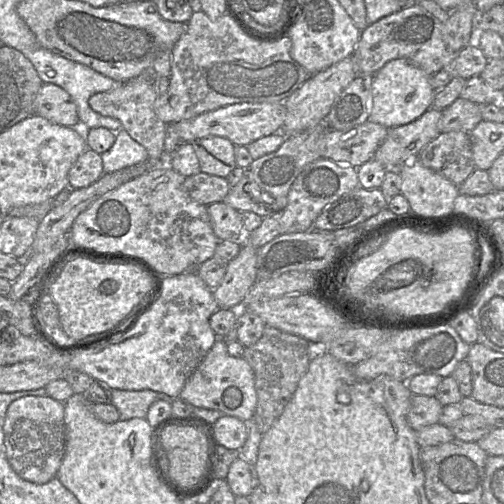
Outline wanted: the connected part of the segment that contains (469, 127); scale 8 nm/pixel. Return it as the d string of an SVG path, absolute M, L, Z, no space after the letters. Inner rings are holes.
M461 97L442 110L440 133L463 131L470 133L483 120L480 105Z

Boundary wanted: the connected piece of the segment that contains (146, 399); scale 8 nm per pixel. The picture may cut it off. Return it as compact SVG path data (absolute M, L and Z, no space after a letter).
M112 389L111 391L111 404L117 408L121 421L132 418L146 419L149 407L160 399L170 403L174 400L149 389L138 391Z

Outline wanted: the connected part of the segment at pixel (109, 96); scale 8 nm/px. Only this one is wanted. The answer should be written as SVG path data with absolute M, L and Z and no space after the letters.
M151 67L136 78L122 83L117 88L106 92L98 92L89 99L89 105L94 111L119 120L122 128L147 150L149 161L154 163L159 163L166 155L164 141L167 128L167 124L157 117L153 109L154 102L158 97L155 90L157 77Z

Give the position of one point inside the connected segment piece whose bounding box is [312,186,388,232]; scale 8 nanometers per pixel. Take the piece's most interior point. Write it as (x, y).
(360, 204)

